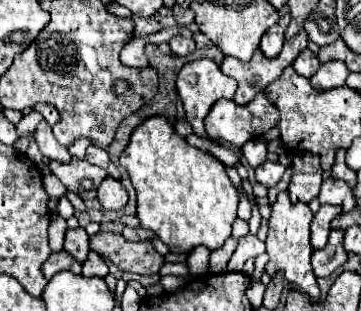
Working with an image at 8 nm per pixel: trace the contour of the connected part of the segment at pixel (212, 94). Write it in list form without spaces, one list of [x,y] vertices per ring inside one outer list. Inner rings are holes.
[[[196,59],[196,61],[188,61],[180,73],[178,73],[178,81],[176,81],[176,89],[178,95],[184,103],[184,111],[188,117],[188,123],[192,125],[194,133],[200,137],[208,137],[204,133],[204,117],[208,115],[210,107],[218,101],[218,99],[232,99],[236,93],[236,81],[232,77],[226,77],[220,67],[212,61],[212,59]]]

